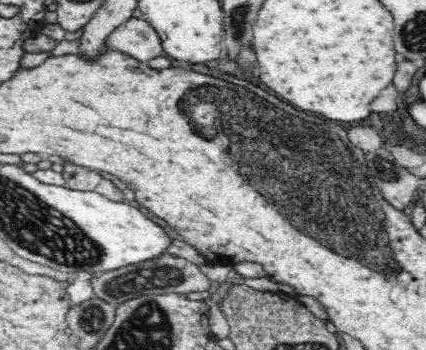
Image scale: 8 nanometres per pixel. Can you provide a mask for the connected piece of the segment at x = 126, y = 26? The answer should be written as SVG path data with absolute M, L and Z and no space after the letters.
M128 17L124 23L112 29L102 45L105 49L122 52L139 62L164 55L160 36L143 17Z

